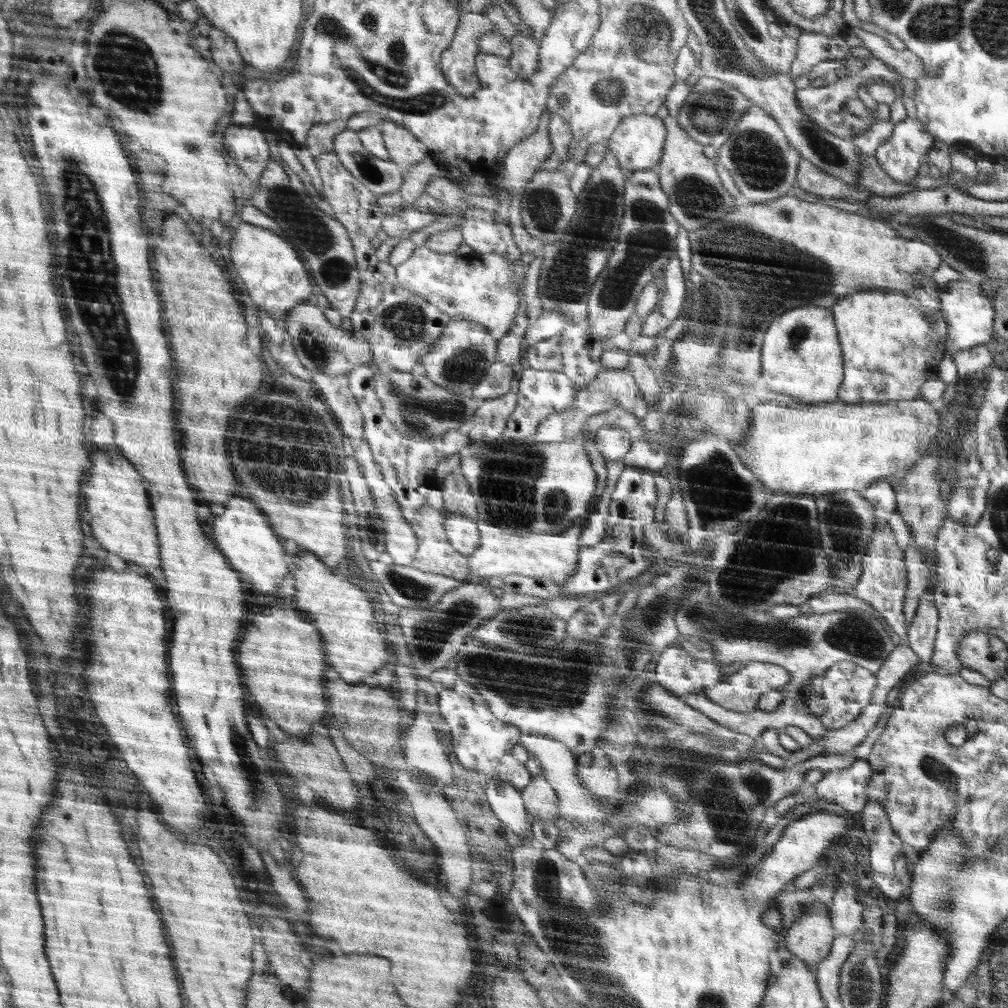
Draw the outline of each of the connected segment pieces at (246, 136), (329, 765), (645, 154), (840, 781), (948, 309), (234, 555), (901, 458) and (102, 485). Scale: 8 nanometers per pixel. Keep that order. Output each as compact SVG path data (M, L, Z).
M234 126L226 136L226 149L236 156L248 178L258 184L260 174L269 168L266 164L270 162L270 146L264 134L258 128Z
M312 734L312 738L302 742L296 738L288 738L286 742L274 744L274 750L278 760L286 766L286 770L298 780L302 780L304 784L308 784L308 788L318 792L328 804L344 810L352 810L358 806L358 788L350 778L351 772L346 770L340 753L336 752L336 748L328 738L320 738L316 734Z
M634 114L624 117L623 122L616 128L611 140L606 142L610 151L614 152L619 166L628 172L652 169L661 162L664 145L667 142L668 130L662 118L656 115Z
M856 759L850 768L824 773L822 780L815 784L817 798L840 804L852 814L860 814L868 802L866 786L870 781L870 763Z
M966 280L952 281L948 287L942 290L942 313L947 321L946 353L943 361L939 364L938 378L952 390L957 387L957 372L953 362L954 353L960 349L971 349L976 345L988 344L990 336L994 334L992 330L992 320L994 320L994 310L992 302L988 300L985 292L980 287L972 286Z
M232 498L226 514L218 516L216 520L216 540L220 549L224 550L224 554L228 554L229 559L232 558L236 570L244 572L252 580L252 584L264 594L274 594L280 588L282 580L291 576L286 574L288 564L286 560L282 560L286 552L276 533L277 531L272 530L272 526L268 524L266 515L246 498Z
M923 399L912 401L888 401L882 403L848 404L799 403L797 406L780 406L774 402L759 403L752 409L752 422L740 443L737 453L764 486L774 492L818 497L839 491L863 493L878 480L902 481L916 461L929 452L931 444L940 432L940 416L937 405Z
M94 450L92 458L92 488L84 488L88 498L88 510L96 516L92 522L98 540L114 554L128 562L146 568L150 574L164 574L162 570L162 546L158 538L156 514L150 500L150 482L136 470L136 466L124 456L104 456L106 452Z

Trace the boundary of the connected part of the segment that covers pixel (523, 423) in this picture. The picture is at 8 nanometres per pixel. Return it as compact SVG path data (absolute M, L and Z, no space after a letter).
M535 369L524 370L518 386L520 387L517 393L518 404L516 404L516 410L508 416L506 428L502 432L504 440L510 440L510 438L514 438L514 440L522 438L524 440L524 436L528 437L536 434L538 426L544 420L568 408L577 394L574 391L572 380L558 372L536 371Z

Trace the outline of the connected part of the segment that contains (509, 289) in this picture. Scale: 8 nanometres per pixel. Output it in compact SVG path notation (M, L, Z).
M427 245L417 247L410 258L395 267L399 282L418 296L419 300L428 301L444 311L455 321L474 321L486 327L489 333L498 341L507 336L512 322L523 307L523 278L525 277L524 264L520 259L508 259L498 253L480 254L472 252L468 257L458 257L456 253L444 254L437 250L430 250Z

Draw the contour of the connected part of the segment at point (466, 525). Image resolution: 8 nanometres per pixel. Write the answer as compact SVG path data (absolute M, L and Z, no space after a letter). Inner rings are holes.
M460 514L448 515L446 530L451 545L460 553L470 555L478 548L480 535L474 519Z

